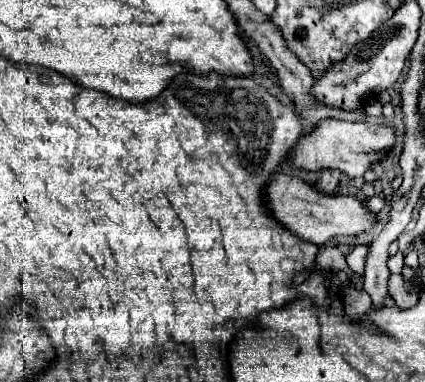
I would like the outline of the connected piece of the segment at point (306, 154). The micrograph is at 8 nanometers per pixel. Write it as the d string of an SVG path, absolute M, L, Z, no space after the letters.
M324 120L320 122L312 134L300 138L298 148L294 148L292 164L304 170L326 170L336 168L350 178L364 176L374 164L378 164L394 146L396 132L390 124L378 124L376 120L366 122L340 122L340 120Z

